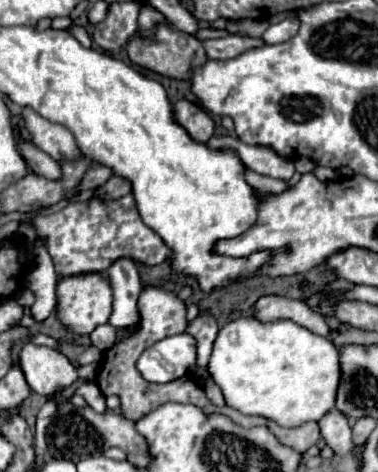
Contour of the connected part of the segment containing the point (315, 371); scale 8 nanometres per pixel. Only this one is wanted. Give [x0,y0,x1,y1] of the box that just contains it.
[209,316,341,428]

